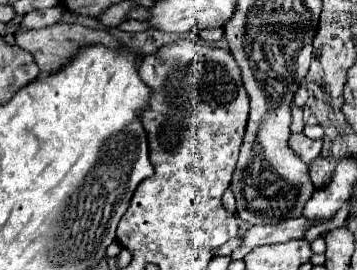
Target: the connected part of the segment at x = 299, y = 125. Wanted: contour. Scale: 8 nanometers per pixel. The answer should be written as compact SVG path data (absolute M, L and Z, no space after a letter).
M293 103L291 109L293 109L293 125L291 125L291 131L293 133L301 133L303 127L305 127L305 123L303 123L303 107L299 107L299 105Z

